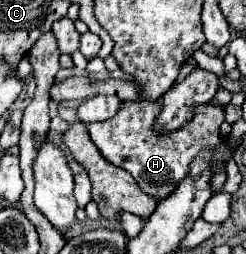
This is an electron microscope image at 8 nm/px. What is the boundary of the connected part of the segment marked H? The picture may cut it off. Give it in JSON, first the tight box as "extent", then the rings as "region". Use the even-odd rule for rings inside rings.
{"extent":[88,101,224,201],"region":[[[122,101],[122,107],[118,109],[118,115],[114,115],[114,119],[90,123],[88,133],[106,161],[128,171],[142,191],[160,201],[168,197],[176,189],[176,185],[186,177],[194,155],[198,155],[202,149],[214,149],[220,145],[220,125],[224,121],[224,111],[210,103],[200,105],[188,125],[170,135],[158,135],[154,131],[158,109],[158,101]]]}

